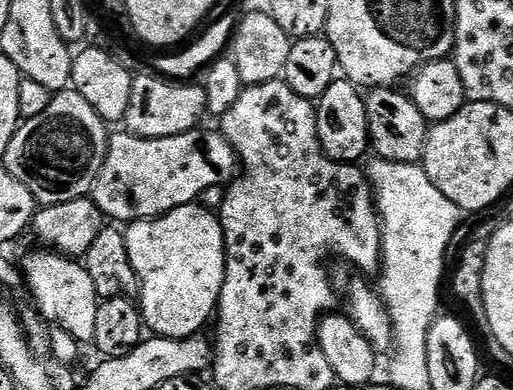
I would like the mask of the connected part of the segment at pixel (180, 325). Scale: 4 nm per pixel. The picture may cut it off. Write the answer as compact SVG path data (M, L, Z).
M201 204L181 206L158 218L129 223L124 233L138 277L145 329L160 338L197 335L201 326L215 317L224 284L226 249L217 213Z

